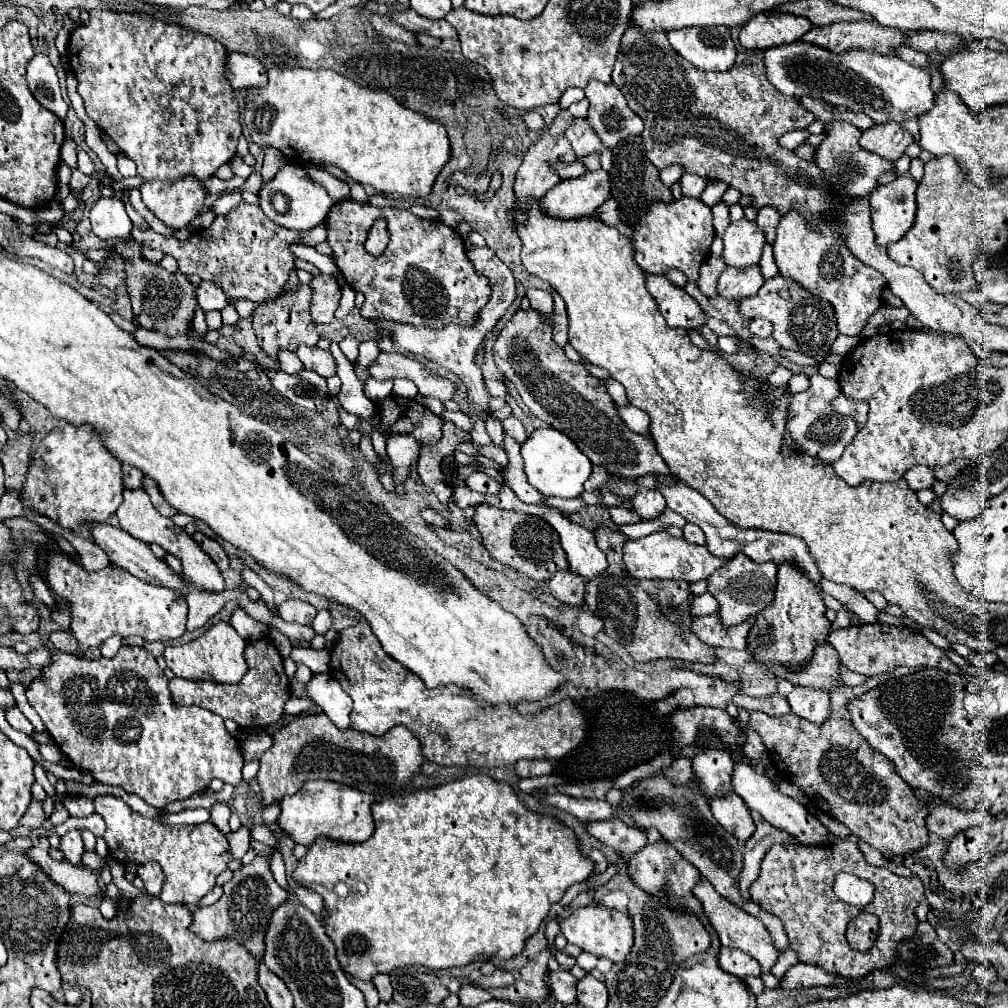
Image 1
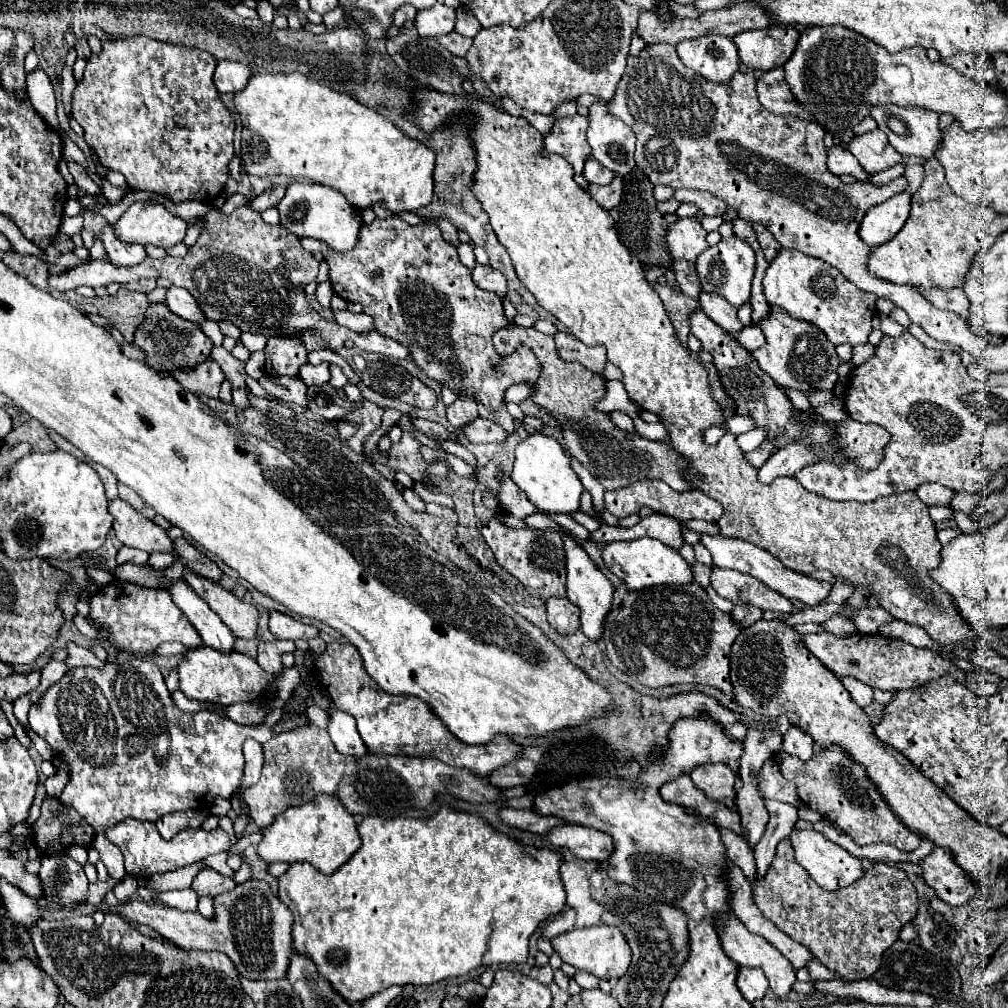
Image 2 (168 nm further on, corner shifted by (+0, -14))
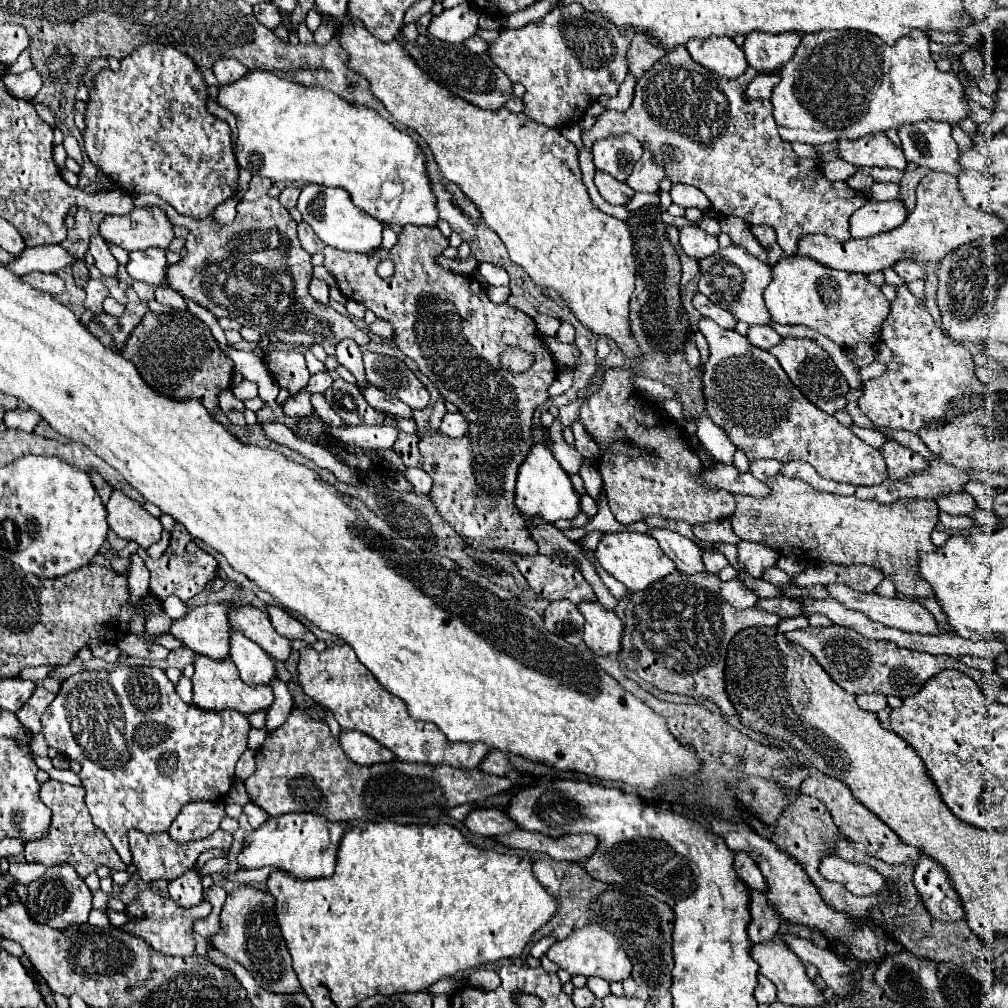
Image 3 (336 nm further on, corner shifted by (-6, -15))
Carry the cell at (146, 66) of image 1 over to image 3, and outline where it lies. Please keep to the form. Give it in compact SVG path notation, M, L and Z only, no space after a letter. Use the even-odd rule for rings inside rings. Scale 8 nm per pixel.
M159 42L143 44L121 60L119 72L99 72L95 76L95 90L89 94L87 130L83 134L85 152L91 164L107 174L123 192L131 196L157 194L179 214L191 218L207 218L221 202L235 196L239 166L233 158L231 128L207 112L207 84L189 56Z

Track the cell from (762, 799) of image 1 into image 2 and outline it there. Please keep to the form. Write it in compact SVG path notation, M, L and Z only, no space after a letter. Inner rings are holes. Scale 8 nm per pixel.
M793 829L791 835L789 835L789 841L795 849L795 857L797 857L797 863L801 863L807 873L811 873L811 877L823 887L823 889L829 889L829 891L835 891L835 889L841 889L841 887L847 887L849 883L853 883L855 879L859 879L863 875L863 867L861 867L861 861L853 855L849 855L843 847L831 843L827 837L823 837L819 831L799 831L799 829Z

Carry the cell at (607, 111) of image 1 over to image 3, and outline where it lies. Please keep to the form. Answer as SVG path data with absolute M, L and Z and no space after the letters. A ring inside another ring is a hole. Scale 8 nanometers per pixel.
M629 134L619 138L611 136L611 138L597 140L591 152L593 152L595 170L611 174L615 180L621 180L621 182L629 178L635 162L643 154L641 144L637 144L637 140Z

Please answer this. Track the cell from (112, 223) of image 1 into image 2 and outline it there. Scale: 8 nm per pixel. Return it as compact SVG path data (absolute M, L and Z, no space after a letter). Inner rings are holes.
M111 225L103 227L99 239L103 241L107 255L111 257L111 261L115 265L137 265L147 255L143 245L123 243L121 239L115 239L115 227L111 227Z

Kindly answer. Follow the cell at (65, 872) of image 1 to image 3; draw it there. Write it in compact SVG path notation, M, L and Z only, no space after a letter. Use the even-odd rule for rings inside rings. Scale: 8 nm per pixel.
M239 886L233 890L223 904L221 930L213 936L213 944L219 952L247 968L261 988L273 994L301 992L301 984L291 968L291 956L275 918L275 898L269 892L251 886Z

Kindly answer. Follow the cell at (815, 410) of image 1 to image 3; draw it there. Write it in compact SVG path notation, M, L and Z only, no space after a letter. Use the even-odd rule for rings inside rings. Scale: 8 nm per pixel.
M753 460L751 462L751 474L759 478L761 482L767 482L775 474L779 474L779 468L781 468L781 462L777 460Z

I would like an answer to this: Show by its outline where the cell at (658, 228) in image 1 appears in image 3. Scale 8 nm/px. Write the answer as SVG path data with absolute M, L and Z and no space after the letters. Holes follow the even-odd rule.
M685 226L679 230L679 242L681 242L681 248L687 256L691 258L707 258L711 254L715 254L719 250L719 244L717 244L717 238L715 236L709 236L707 232L703 232L701 228L693 228L693 226Z

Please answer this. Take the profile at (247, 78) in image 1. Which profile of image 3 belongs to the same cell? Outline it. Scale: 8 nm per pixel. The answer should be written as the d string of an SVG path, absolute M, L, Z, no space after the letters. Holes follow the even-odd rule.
M221 58L221 60L217 60L213 64L213 74L219 80L219 84L225 86L225 84L231 84L231 82L239 80L241 76L245 76L247 74L247 68L239 60Z

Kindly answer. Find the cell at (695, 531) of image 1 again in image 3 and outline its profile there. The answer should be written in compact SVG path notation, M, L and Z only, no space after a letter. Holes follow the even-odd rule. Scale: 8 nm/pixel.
M705 552L703 562L705 562L707 572L713 572L713 574L717 574L721 568L725 568L729 564L727 558L723 554L719 554L719 552Z

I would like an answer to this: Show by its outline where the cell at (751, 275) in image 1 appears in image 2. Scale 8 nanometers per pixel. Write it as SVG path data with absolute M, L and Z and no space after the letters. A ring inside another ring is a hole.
M701 293L701 309L707 313L707 317L711 317L717 325L721 325L729 333L737 333L743 329L737 317L737 307L731 307L731 303L723 299L723 295Z

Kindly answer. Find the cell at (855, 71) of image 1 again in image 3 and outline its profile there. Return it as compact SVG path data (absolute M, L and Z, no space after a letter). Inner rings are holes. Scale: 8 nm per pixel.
M933 120L913 122L903 124L897 132L909 162L953 176L961 172L959 146L951 138L951 124L941 124Z

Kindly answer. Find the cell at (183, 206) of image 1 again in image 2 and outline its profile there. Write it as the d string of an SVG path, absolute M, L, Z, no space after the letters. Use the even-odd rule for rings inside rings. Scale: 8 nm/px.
M157 201L133 203L121 219L115 223L115 233L127 243L173 247L183 241L187 231L187 221L167 211L165 205Z

